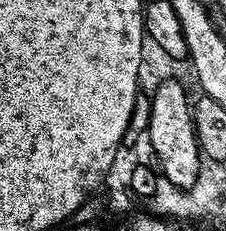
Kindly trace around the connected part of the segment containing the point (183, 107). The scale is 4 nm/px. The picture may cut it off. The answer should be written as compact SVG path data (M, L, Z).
M172 76L155 88L149 98L151 120L149 121L147 143L149 142L154 156L157 157L156 165L159 167L159 174L166 177L171 184L175 184L176 188L190 190L192 184L198 179L201 149L197 143L197 133L193 123L191 97L189 98L185 92L184 84L177 80Z

